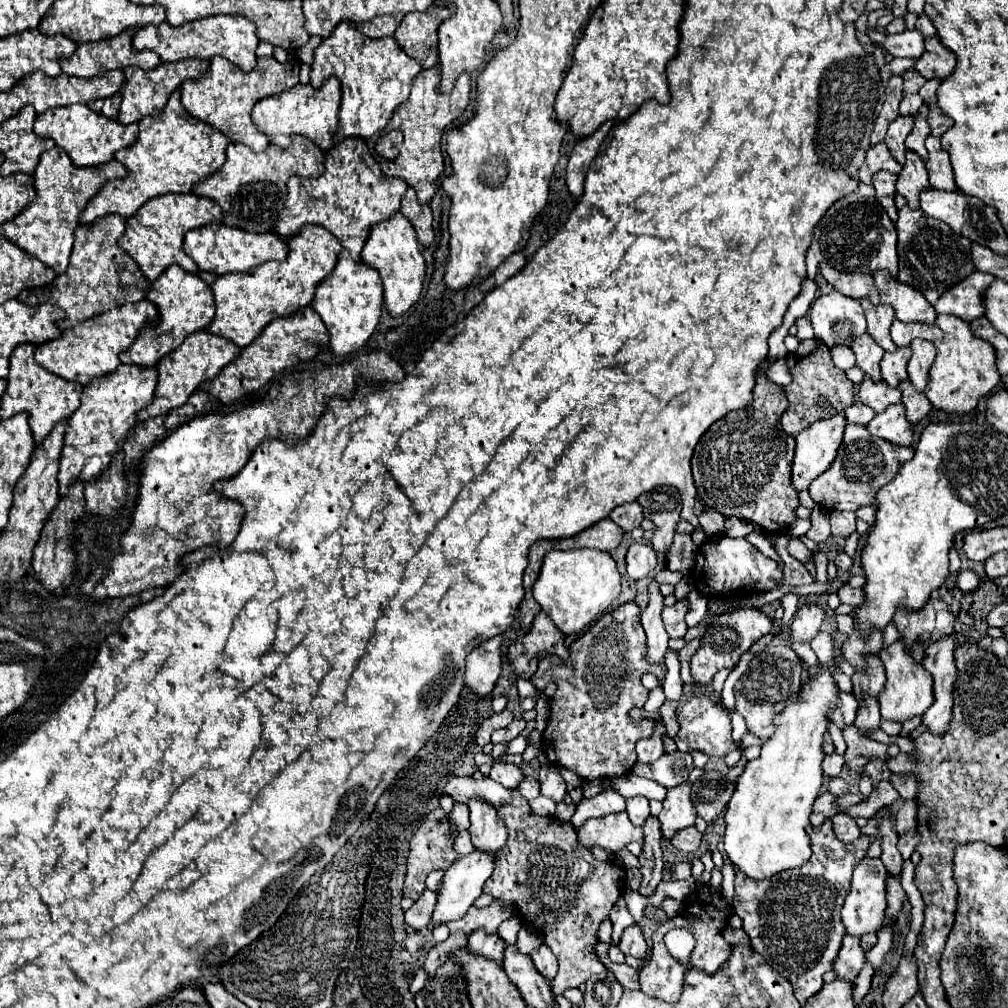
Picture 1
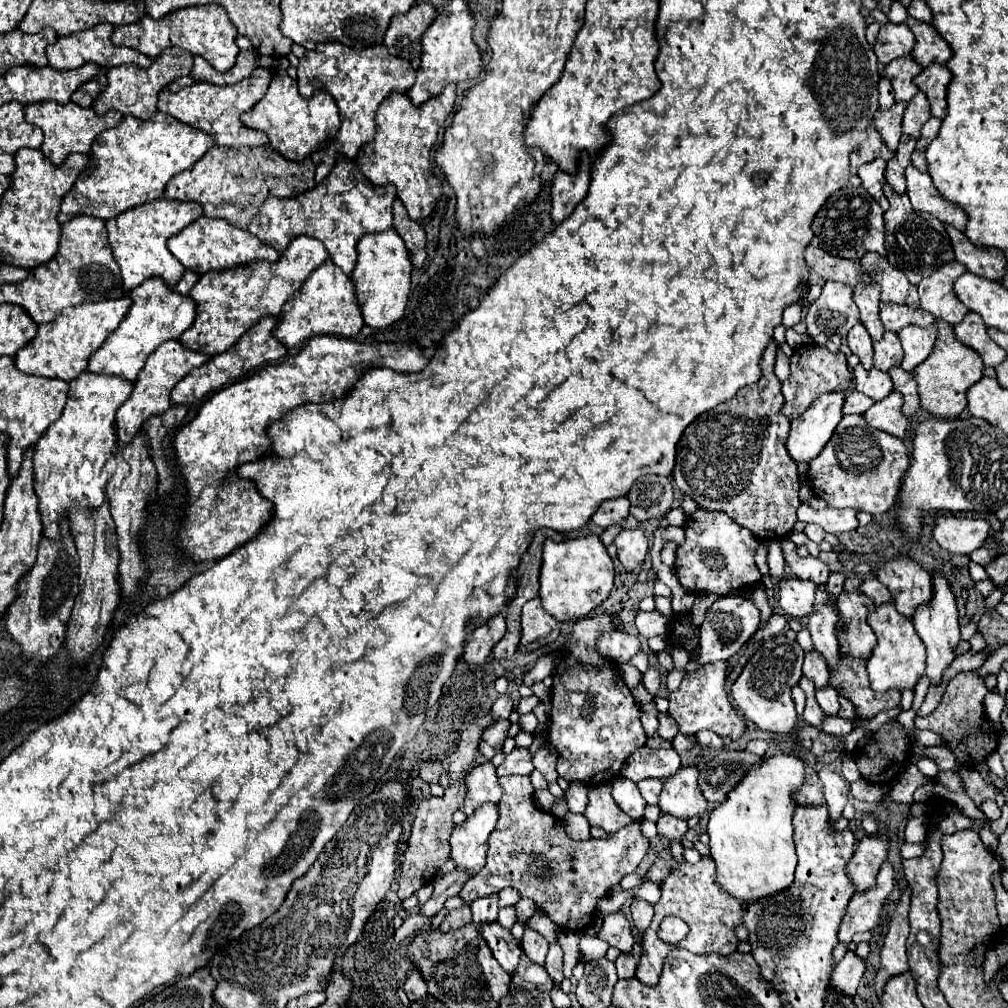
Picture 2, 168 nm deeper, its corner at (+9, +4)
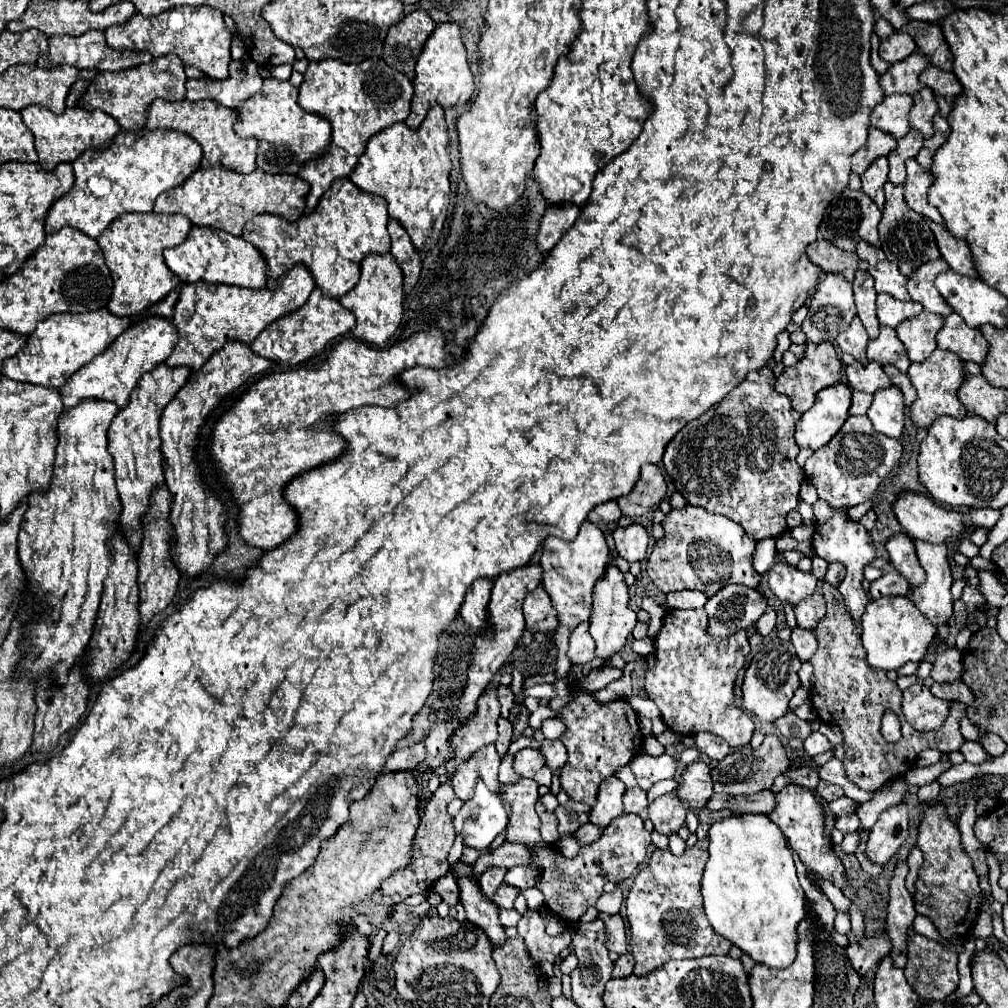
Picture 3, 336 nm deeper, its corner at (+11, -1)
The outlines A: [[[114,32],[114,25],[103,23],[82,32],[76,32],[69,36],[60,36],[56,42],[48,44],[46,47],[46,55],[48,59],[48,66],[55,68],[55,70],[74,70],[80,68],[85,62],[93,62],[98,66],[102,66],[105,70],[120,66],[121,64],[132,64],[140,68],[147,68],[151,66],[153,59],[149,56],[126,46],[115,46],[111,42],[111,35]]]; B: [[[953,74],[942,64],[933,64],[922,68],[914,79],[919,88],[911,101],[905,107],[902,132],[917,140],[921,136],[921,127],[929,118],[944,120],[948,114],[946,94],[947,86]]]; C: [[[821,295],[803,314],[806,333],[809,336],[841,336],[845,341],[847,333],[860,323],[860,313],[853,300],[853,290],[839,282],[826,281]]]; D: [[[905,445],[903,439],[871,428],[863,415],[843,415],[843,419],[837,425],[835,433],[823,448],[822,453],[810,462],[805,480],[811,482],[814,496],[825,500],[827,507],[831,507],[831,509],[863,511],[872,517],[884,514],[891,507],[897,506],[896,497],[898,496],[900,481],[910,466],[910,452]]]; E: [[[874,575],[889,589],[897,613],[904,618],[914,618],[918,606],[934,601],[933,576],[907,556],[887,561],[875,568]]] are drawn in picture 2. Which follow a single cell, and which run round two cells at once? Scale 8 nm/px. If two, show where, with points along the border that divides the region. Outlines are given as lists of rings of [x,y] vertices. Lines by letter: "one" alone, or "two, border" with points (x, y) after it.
A: one
B: two, border (920, 91), (926, 98), (929, 112), (932, 116)
C: one
D: one
E: one

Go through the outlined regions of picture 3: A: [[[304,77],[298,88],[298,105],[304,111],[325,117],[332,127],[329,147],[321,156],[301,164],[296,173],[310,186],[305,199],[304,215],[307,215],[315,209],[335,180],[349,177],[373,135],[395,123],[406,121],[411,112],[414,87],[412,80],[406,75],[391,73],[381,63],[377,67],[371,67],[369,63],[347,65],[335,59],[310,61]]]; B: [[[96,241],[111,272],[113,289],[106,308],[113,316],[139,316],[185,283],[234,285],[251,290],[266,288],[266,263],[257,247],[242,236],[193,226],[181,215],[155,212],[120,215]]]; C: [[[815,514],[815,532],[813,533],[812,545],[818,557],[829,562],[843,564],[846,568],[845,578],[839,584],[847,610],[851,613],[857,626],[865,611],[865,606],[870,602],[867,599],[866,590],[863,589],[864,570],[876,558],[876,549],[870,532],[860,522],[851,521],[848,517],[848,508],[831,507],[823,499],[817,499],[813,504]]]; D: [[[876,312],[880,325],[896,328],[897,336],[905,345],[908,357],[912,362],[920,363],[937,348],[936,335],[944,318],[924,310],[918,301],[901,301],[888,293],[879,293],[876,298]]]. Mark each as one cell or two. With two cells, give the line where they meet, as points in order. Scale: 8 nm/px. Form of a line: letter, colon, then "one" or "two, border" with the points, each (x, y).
A: one
B: two, border (193, 226), (179, 244), (168, 247), (162, 253), (164, 262), (182, 283)
C: one
D: two, border (923, 310), (916, 315), (905, 318), (895, 327)

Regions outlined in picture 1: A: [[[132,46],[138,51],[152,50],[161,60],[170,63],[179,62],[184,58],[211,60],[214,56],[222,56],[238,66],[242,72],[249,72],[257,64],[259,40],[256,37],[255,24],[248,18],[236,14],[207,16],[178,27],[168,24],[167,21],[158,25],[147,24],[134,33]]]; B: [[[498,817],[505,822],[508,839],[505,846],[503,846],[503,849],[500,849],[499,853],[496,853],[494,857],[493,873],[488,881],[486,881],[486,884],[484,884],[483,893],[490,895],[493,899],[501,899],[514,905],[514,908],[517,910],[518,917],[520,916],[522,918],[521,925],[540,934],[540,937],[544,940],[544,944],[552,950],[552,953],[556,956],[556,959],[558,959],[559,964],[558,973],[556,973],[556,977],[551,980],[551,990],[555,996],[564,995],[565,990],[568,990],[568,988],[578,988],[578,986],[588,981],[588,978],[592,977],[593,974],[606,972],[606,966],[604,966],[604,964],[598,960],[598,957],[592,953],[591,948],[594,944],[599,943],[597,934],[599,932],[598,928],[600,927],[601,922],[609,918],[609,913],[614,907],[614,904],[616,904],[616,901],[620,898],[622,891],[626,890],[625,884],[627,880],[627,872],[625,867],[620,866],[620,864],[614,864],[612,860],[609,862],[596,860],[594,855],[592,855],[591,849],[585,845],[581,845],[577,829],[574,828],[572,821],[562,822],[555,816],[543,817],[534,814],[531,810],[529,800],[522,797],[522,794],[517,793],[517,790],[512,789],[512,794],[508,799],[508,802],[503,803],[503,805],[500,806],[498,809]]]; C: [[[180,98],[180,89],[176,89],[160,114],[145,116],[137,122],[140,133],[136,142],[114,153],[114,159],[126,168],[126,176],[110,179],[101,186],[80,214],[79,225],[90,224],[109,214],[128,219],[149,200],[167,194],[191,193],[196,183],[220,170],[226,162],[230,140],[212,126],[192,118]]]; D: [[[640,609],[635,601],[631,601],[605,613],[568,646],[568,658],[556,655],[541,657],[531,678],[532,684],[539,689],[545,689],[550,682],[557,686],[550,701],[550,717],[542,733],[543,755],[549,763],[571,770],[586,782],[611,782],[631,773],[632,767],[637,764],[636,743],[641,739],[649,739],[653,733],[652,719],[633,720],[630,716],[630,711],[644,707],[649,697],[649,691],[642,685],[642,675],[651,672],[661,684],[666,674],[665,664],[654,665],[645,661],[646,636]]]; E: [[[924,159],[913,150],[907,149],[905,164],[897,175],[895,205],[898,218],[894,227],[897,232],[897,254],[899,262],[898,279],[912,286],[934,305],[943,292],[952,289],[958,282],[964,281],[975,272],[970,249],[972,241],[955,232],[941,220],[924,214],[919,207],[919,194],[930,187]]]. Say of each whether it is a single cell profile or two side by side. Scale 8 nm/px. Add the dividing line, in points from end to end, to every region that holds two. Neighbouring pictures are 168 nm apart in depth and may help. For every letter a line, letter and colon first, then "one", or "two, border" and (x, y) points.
A: one
B: one
C: one
D: one
E: two, border (897, 193), (910, 207), (919, 207)

